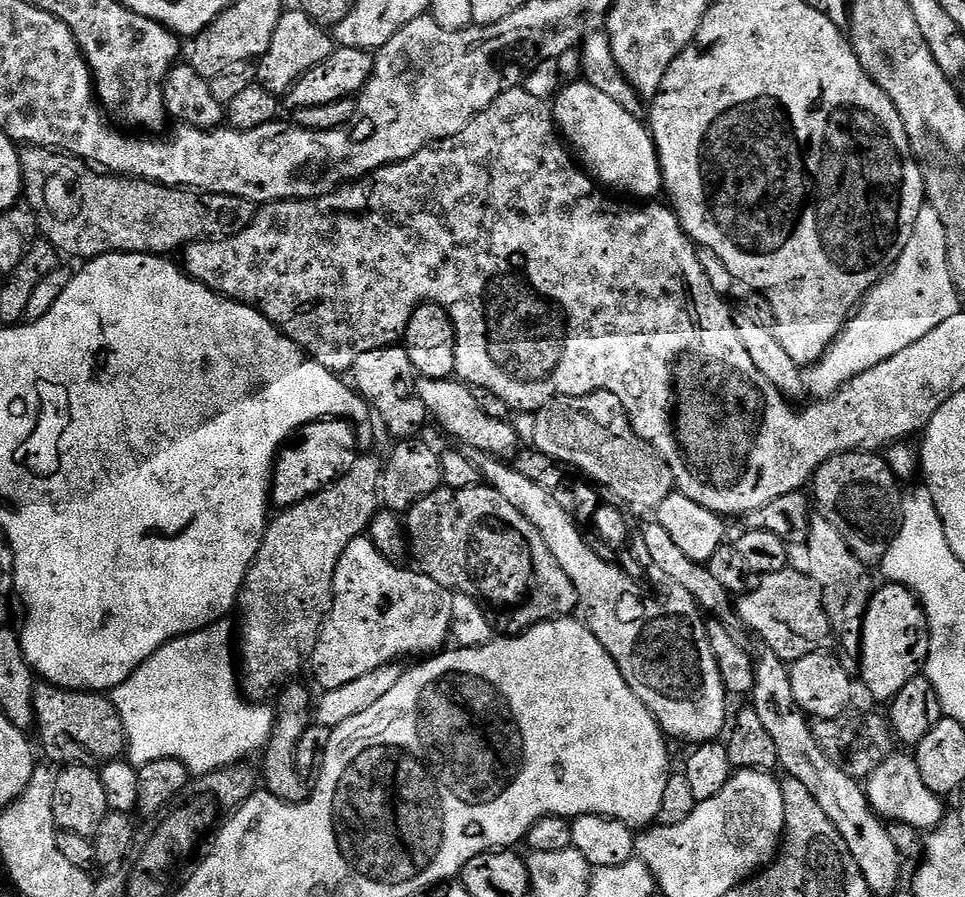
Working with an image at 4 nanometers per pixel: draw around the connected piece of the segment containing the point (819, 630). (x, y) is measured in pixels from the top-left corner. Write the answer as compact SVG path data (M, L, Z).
M785 570L769 576L760 576L756 588L752 588L740 601L735 601L734 612L740 615L740 620L752 632L757 632L764 639L763 647L772 652L778 659L791 662L798 658L806 658L806 654L814 654L825 647L829 639L833 639L832 623L826 614L826 606L822 602L822 594L816 589L816 584L803 571Z

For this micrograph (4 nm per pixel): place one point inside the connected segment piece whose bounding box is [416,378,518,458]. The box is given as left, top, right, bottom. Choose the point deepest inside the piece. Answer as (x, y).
(452, 403)

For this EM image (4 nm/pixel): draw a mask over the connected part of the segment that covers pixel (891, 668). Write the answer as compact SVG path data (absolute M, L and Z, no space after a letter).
M891 582L877 587L872 594L872 601L868 603L868 613L864 616L864 633L860 647L859 679L864 679L864 688L876 700L891 702L896 695L916 676L925 671L930 650L930 634L928 633L928 615L920 603L920 597L911 592L906 586Z

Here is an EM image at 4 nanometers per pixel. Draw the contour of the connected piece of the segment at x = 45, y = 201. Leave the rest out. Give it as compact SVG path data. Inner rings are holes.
M24 146L19 149L19 154L22 192L26 203L36 212L40 236L49 240L57 252L65 257L77 256L80 262L111 252L147 252L149 256L167 257L172 254L168 252L179 253L199 240L222 240L246 230L258 211L257 205L237 196L198 192L190 188L167 188L154 180L109 174L77 160L75 156L50 148Z

